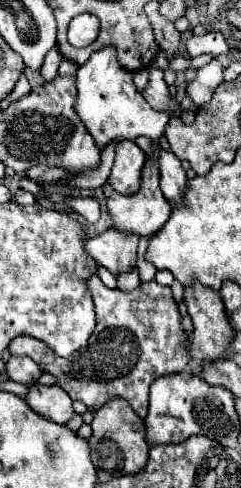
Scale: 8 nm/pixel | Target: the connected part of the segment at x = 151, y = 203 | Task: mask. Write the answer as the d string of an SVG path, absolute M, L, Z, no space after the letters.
M152 154L152 160L146 162L144 174L142 174L142 190L138 190L132 196L122 196L112 192L108 196L108 214L112 218L112 226L124 234L138 234L138 236L152 236L156 234L166 220L170 218L170 202L164 198L160 190L160 174L156 166L156 154Z

